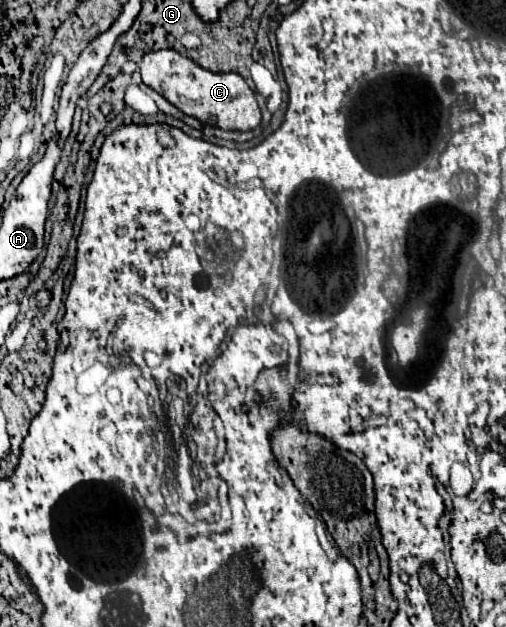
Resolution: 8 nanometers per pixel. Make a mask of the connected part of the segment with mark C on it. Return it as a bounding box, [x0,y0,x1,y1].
[138,48,262,130]

